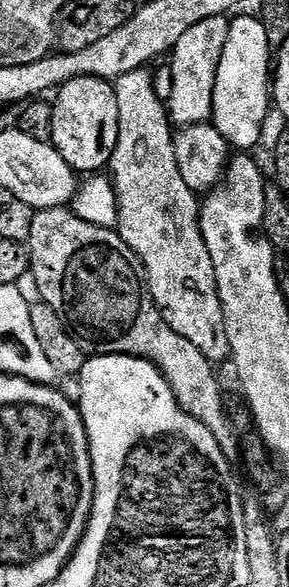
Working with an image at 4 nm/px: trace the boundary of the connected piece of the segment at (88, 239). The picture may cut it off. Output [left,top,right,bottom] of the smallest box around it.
[26,206,241,463]

